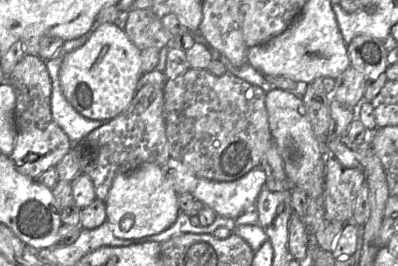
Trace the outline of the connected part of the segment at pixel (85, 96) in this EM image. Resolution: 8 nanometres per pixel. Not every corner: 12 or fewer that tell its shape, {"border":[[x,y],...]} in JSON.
{"border":[[113,22],[61,64],[66,99],[111,120],[132,102],[141,51]]}

